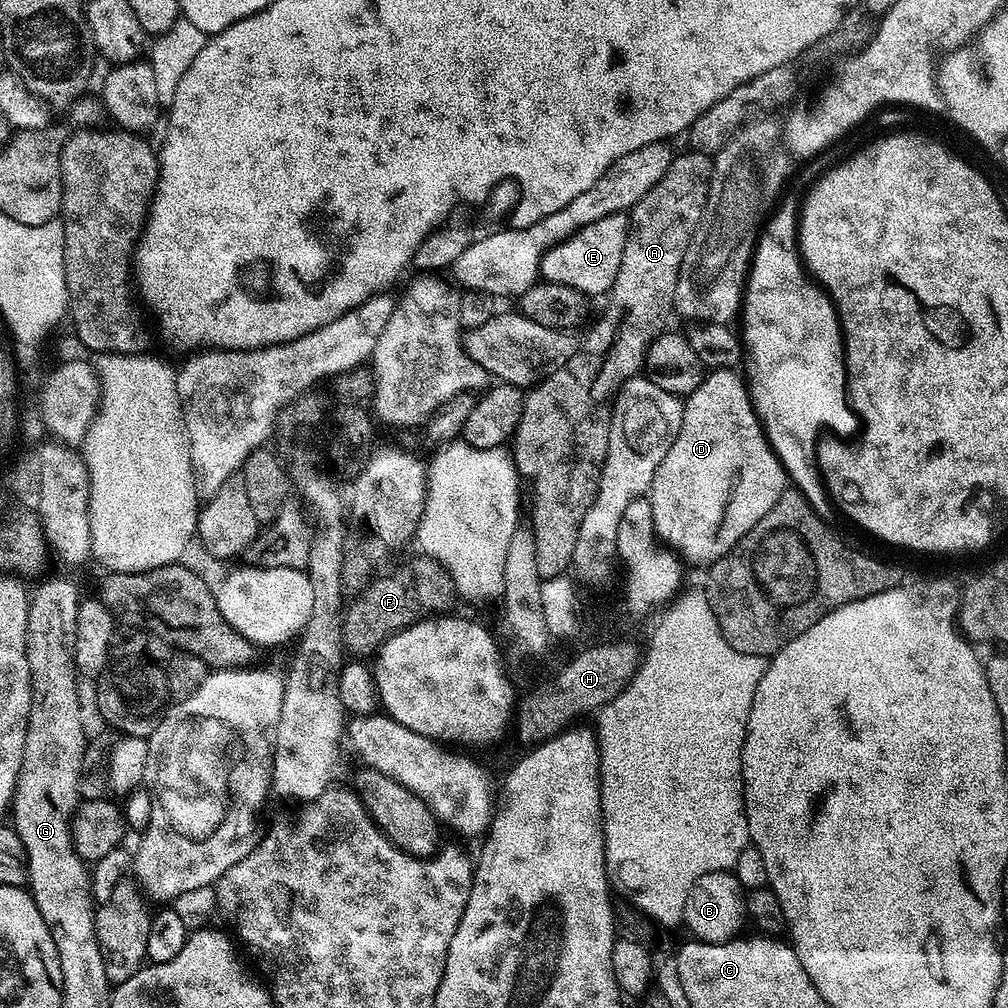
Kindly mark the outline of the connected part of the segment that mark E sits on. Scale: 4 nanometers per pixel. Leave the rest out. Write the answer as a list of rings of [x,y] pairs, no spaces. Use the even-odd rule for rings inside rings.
[[[619,212],[598,218],[598,222],[590,222],[590,226],[585,228],[577,228],[571,236],[551,245],[540,257],[539,275],[547,283],[570,286],[585,297],[603,297],[611,291],[612,284],[618,278],[618,266],[622,266],[622,250],[626,250],[629,223],[629,217]]]

